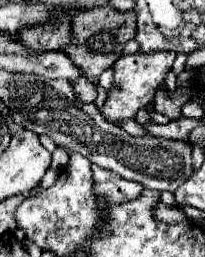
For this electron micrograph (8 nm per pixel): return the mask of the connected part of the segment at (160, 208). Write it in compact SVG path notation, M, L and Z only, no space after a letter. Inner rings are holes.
M158 201L154 205L152 213L154 213L154 219L162 221L162 223L182 223L182 221L188 221L188 217L180 211L180 207L168 207L162 201Z

